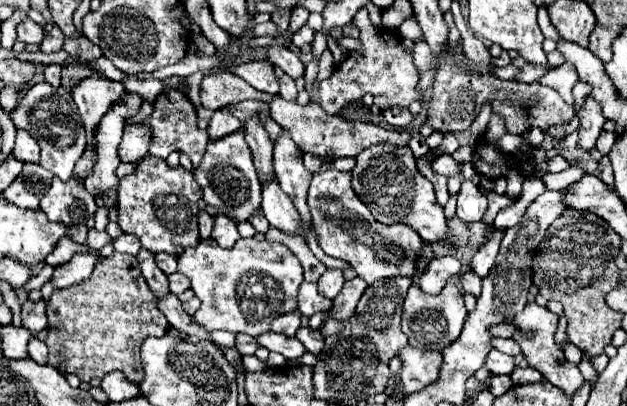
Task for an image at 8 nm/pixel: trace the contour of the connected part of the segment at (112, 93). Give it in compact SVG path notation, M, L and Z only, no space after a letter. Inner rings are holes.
M87 77L83 79L75 91L73 101L79 109L79 115L83 119L85 135L87 135L87 147L81 155L79 163L75 163L75 177L77 181L87 179L87 171L91 171L91 163L95 163L95 127L99 125L99 119L109 111L111 103L125 93L125 87L115 81L105 81L101 77Z

